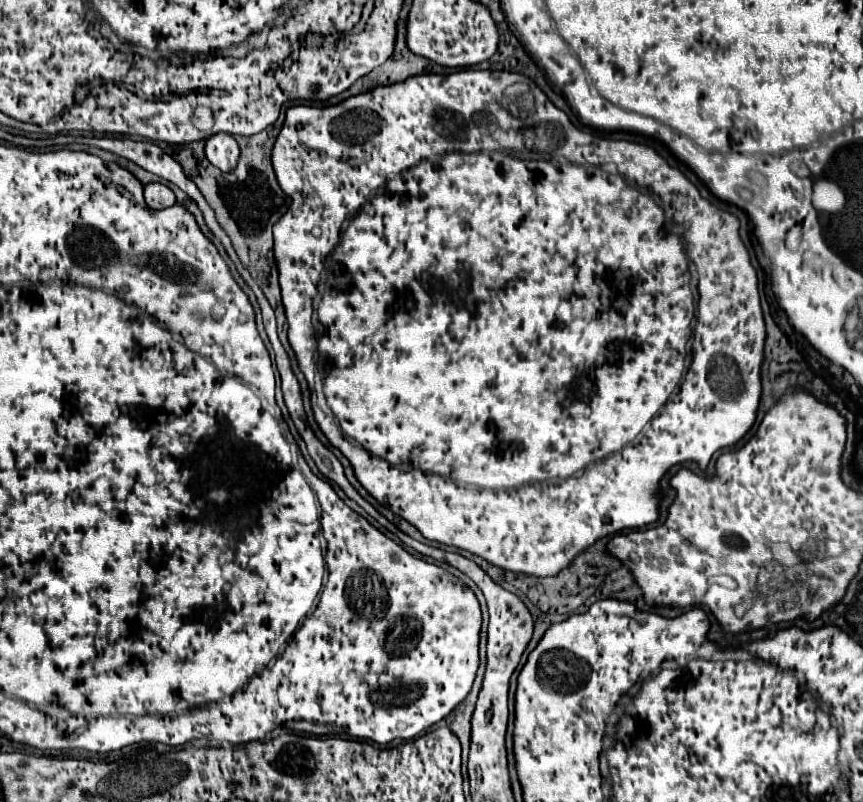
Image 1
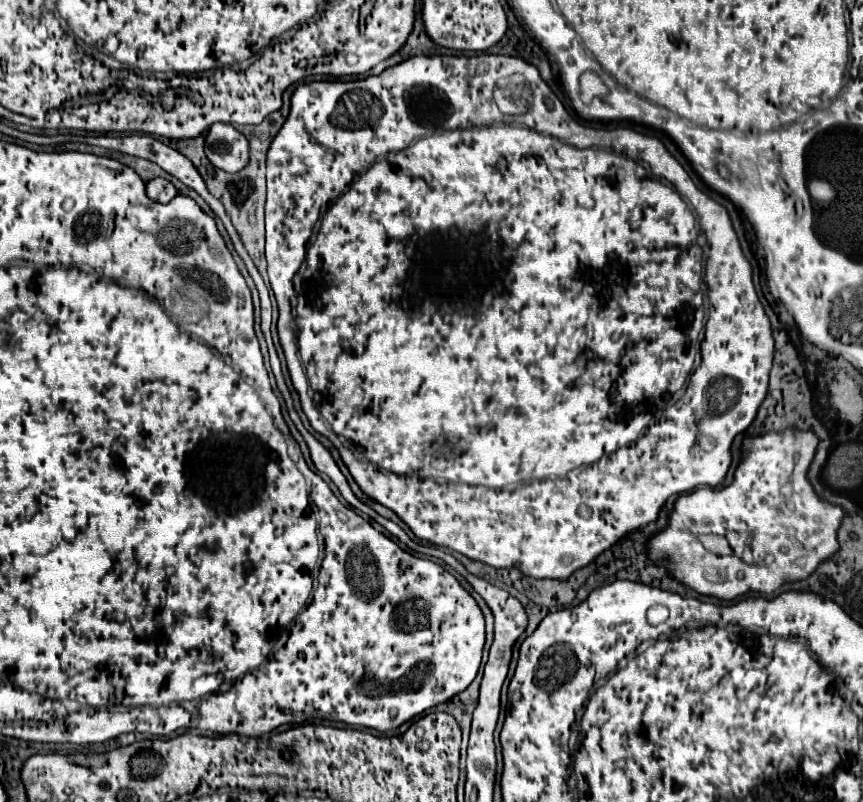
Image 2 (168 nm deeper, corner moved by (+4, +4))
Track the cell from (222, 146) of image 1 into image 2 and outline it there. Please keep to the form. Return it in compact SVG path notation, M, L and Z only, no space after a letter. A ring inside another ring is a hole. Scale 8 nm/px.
M214 123L206 135L206 157L228 173L240 171L248 161L248 139L232 125Z

